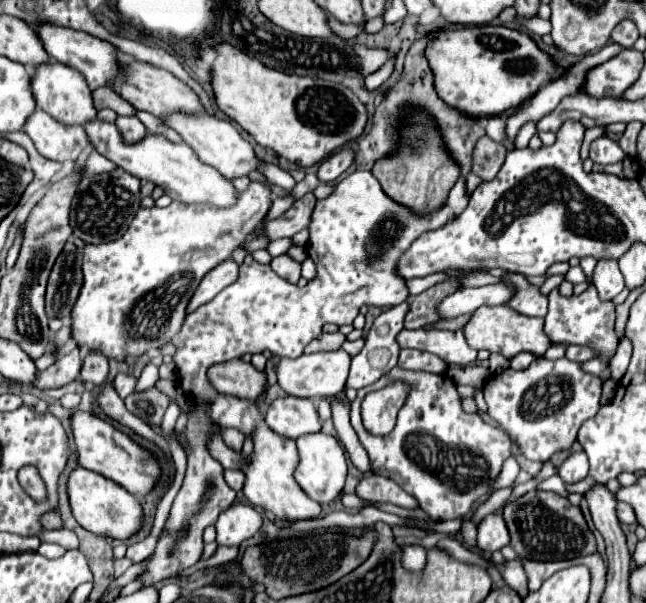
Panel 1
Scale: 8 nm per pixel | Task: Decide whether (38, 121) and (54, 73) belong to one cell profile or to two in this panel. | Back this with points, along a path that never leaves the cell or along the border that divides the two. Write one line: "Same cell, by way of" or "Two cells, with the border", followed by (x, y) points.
Two cells, with the border (36, 109), (41, 109), (42, 111), (47, 112), (47, 114), (50, 114), (53, 118), (55, 118), (55, 120), (61, 121), (63, 124), (84, 125)

